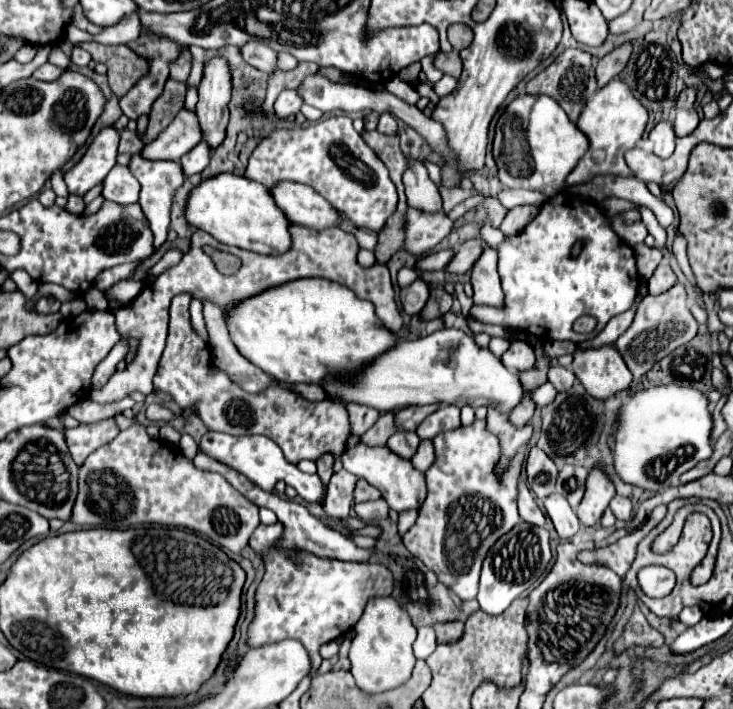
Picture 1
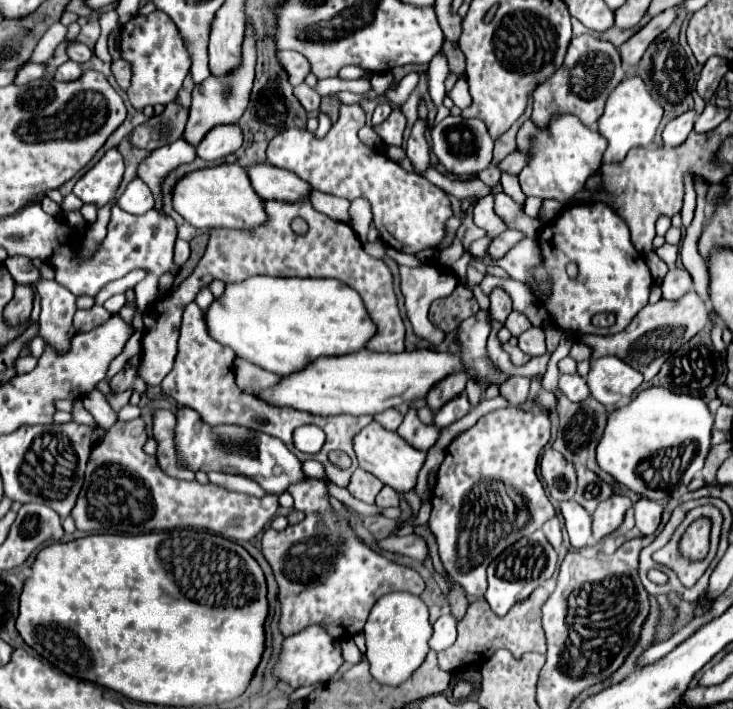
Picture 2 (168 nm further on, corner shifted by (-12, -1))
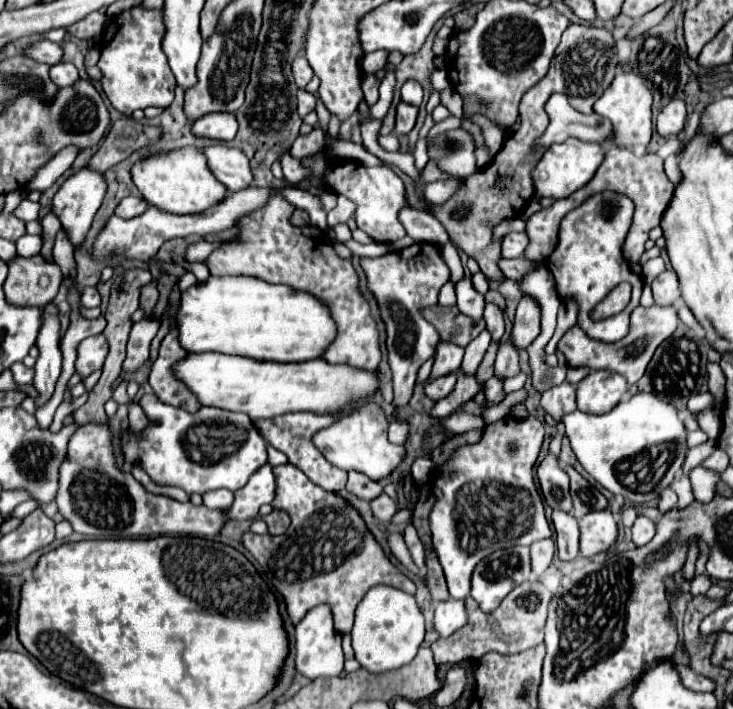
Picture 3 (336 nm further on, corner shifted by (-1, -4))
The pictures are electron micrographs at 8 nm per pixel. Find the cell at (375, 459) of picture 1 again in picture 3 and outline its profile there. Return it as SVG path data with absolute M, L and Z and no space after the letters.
M367 402L363 406L357 406L349 410L351 414L345 414L337 418L337 422L325 430L319 430L313 436L313 444L323 452L323 456L341 470L357 470L367 474L371 480L383 480L387 478L399 464L405 460L407 450L405 446L391 444L387 440L387 418L383 410L375 402Z

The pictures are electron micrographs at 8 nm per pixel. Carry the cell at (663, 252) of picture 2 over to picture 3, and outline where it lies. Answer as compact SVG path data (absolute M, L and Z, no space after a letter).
M651 258L643 264L643 282L649 286L661 272L665 270L665 264L663 264L663 258Z

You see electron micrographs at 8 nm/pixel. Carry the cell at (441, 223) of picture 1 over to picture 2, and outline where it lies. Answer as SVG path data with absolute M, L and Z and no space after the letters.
M358 103L340 105L340 117L324 139L316 139L306 129L288 129L268 145L268 163L296 173L314 189L344 197L366 197L372 203L374 225L380 239L402 253L418 253L432 249L444 239L444 223L452 217L452 207L446 193L416 173L406 173L398 163L384 157L358 139L358 129L364 127L364 109Z

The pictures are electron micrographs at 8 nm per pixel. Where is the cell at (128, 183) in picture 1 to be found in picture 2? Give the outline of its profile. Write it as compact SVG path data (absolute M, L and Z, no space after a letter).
M134 179L124 195L118 199L118 205L128 211L128 213L134 213L134 215L140 215L140 213L146 213L150 209L154 209L154 195L152 191L148 189L148 185L140 179Z

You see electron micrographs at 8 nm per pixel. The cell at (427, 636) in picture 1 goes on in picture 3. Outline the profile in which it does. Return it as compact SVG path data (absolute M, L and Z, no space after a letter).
M447 600L439 602L435 610L433 630L439 634L439 638L449 638L455 630L465 626L465 604L463 600Z

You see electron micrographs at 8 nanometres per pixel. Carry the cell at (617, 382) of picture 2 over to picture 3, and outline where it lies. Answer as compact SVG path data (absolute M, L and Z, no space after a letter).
M607 370L591 372L577 384L577 406L589 414L605 414L619 404L627 388L621 374Z

